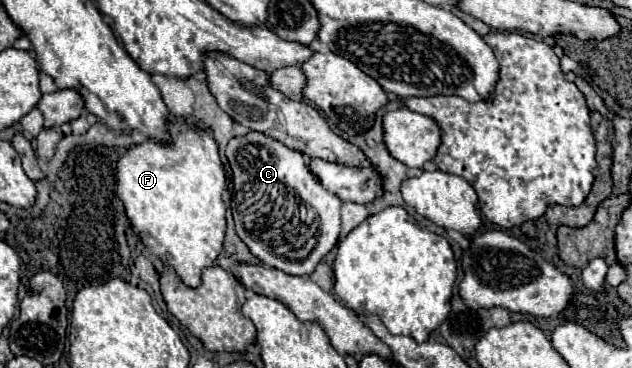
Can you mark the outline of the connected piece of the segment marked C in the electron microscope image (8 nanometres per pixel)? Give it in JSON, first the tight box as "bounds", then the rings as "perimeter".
{"bounds":[226,132,340,276],"perimeter":[[[260,132],[232,138],[226,146],[226,158],[232,166],[232,212],[238,238],[268,268],[282,270],[290,276],[310,276],[318,262],[338,244],[340,238],[340,198],[328,192],[308,170],[308,158],[288,150],[278,140]]]}

